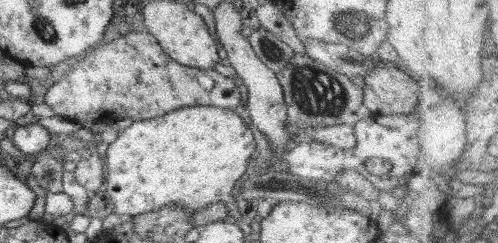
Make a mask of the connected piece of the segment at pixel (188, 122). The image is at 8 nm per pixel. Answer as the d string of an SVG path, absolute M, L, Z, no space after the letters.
M185 106L184 108L173 110L164 116L134 121L132 125L122 129L122 132L119 132L117 135L116 140L108 145L105 152L108 175L104 186L106 187L105 195L109 196L109 200L113 204L113 212L123 217L134 217L144 213L152 213L152 211L160 211L160 209L164 209L166 206L182 206L182 210L193 214L204 209L211 202L226 200L226 196L232 194L236 180L247 171L249 158L254 152L254 148L256 148L256 140L254 139L252 129L244 123L239 114L234 109L214 106Z

